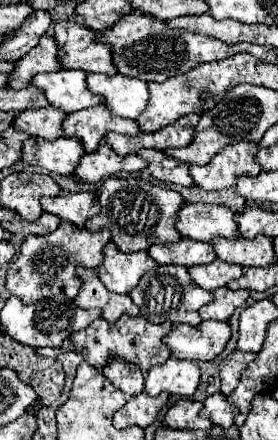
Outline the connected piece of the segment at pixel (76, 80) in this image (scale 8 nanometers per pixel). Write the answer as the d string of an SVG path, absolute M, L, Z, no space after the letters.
M74 69L40 73L38 77L34 77L32 85L40 87L46 93L50 105L64 109L66 113L74 113L104 103L102 95L96 95L88 89L86 75L88 75L86 71L74 71Z

